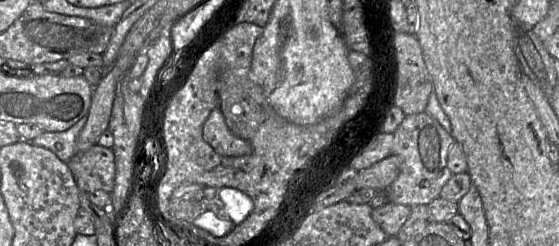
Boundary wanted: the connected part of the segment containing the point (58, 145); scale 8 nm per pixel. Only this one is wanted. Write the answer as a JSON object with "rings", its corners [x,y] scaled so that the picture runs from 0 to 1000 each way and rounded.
{"rings":[[[150,472],[116,533],[79,533],[52,577],[63,593],[91,610],[109,654],[122,659],[138,626],[138,569],[154,496],[156,472]]]}

